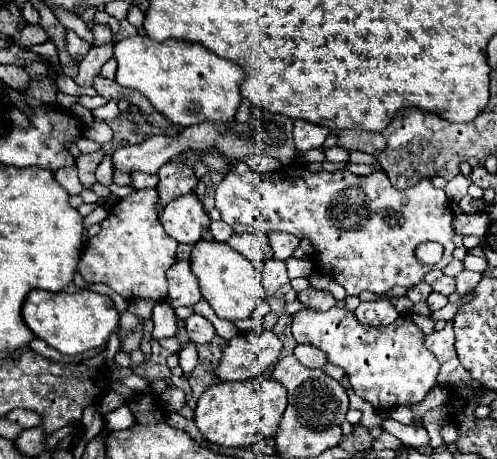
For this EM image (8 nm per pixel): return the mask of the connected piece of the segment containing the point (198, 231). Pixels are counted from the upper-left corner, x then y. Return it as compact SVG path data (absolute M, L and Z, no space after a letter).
M186 193L164 205L158 219L172 239L188 245L198 243L210 225L210 217L194 193Z

